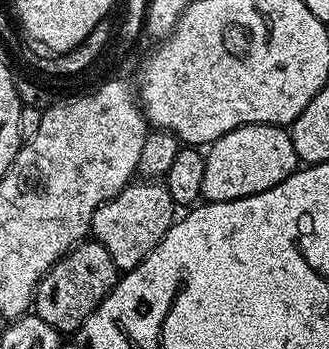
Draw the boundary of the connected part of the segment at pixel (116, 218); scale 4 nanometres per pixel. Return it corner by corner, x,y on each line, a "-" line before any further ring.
135,179
113,199
109,199
91,220
90,236
109,251
113,263
121,271
135,269
151,254
153,247
165,239
169,227
177,220
177,206
166,184
155,179

